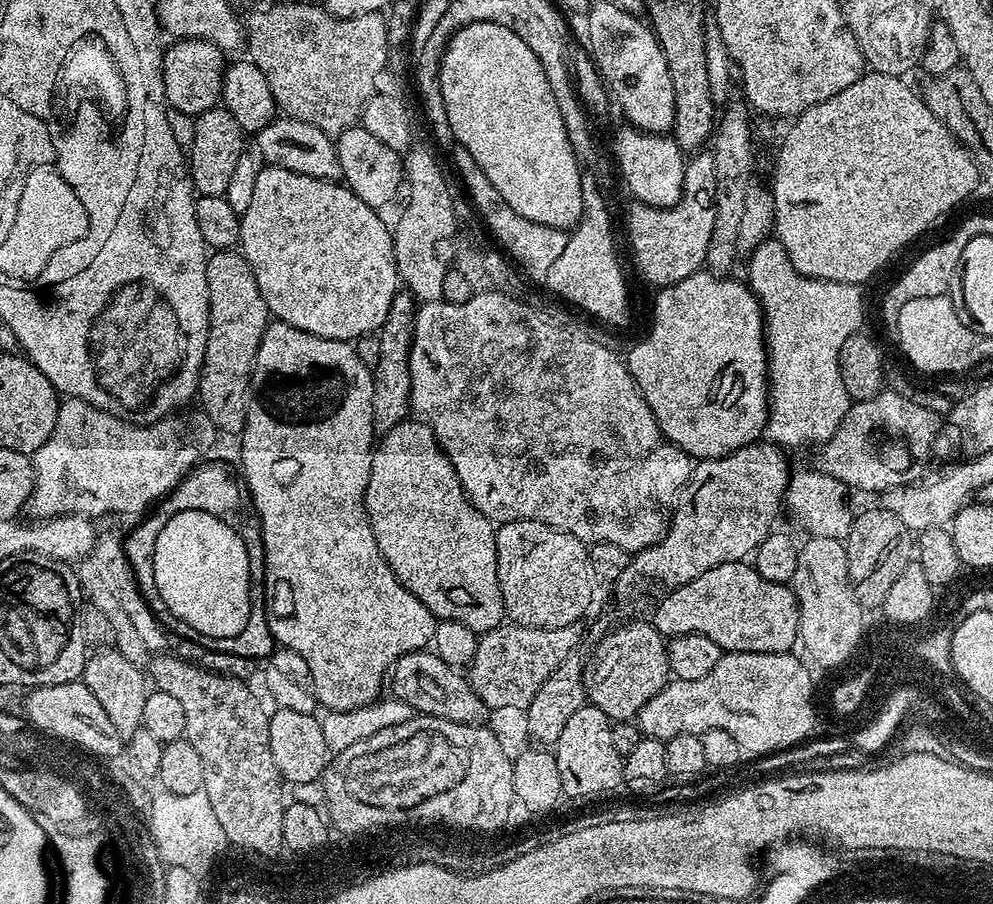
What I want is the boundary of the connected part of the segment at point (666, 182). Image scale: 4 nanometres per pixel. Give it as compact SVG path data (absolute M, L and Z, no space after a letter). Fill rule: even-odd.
M623 126L616 132L612 140L612 152L616 155L616 164L620 167L620 176L628 187L631 198L637 204L646 204L650 208L669 208L674 206L682 198L684 189L684 165L685 153L681 152L678 142L671 135L657 134L655 132L642 132L639 128Z

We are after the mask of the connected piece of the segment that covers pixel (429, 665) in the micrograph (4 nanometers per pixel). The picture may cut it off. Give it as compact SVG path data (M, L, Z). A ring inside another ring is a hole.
M435 651L407 652L390 668L391 695L405 700L413 713L433 716L459 724L480 724L486 709L482 698L472 689L471 679L463 671L452 668ZM464 675L464 676L463 676Z

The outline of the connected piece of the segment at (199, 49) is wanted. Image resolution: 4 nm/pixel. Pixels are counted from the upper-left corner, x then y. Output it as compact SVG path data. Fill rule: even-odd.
M202 39L175 41L164 53L164 97L168 106L196 117L215 107L223 95L225 53L222 49Z

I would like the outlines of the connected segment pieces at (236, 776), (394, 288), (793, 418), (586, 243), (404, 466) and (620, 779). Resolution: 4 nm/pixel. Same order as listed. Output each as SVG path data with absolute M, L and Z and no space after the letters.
M156 654L151 657L150 663L147 665L146 672L150 677L151 683L157 689L166 694L170 694L174 698L178 698L178 702L182 702L182 710L186 710L186 730L184 731L186 739L190 742L190 746L194 746L194 750L198 750L198 755L202 758L202 778L204 779L204 787L202 791L210 798L210 806L214 806L214 814L218 817L222 830L228 831L228 839L235 841L243 847L249 847L254 852L259 852L262 857L270 857L277 859L280 852L283 853L284 839L282 838L282 818L284 817L285 801L280 801L286 796L286 788L282 783L282 777L278 766L274 766L274 754L270 754L270 726L268 725L269 713L264 712L264 708L260 705L260 700L247 688L243 679L235 676L221 676L218 672L210 672L207 668L199 663L191 664L188 660L179 660L176 656L168 656L169 654Z
M261 167L258 182L254 182L254 194L250 198L250 206L240 218L239 251L246 258L254 278L258 282L258 290L262 290L262 298L266 302L269 313L279 323L289 324L298 330L306 330L315 336L330 338L331 340L346 340L354 342L359 336L370 336L379 332L386 322L391 302L398 293L398 277L396 275L396 245L393 233L384 225L381 213L371 208L362 198L358 198L343 183L330 180L319 180L302 174L294 174L285 168Z
M768 238L760 243L747 260L746 283L764 311L764 331L768 346L770 411L767 439L784 450L800 448L803 444L823 445L832 437L850 407L846 387L842 384L840 361L844 343L862 328L860 323L864 320L864 296L860 293L863 292L861 285L815 280L800 275L798 270L794 270L780 241L775 238Z
M594 177L582 179L582 202L584 213L580 222L571 229L562 254L555 259L543 283L556 296L569 300L576 308L589 312L604 324L620 324L628 316L628 284L615 256L616 240L612 237L612 216L608 204L600 193L600 184Z
M407 418L379 437L372 453L370 478L364 495L368 525L374 530L374 542L386 558L390 570L430 610L437 621L449 620L483 634L505 623L504 599L498 582L496 528L472 504L462 482L436 441L432 427L419 418Z
M585 703L566 721L558 742L554 745L554 755L558 762L558 778L562 778L564 796L600 796L612 792L619 784L625 783L624 757L614 747L613 721L602 710Z

